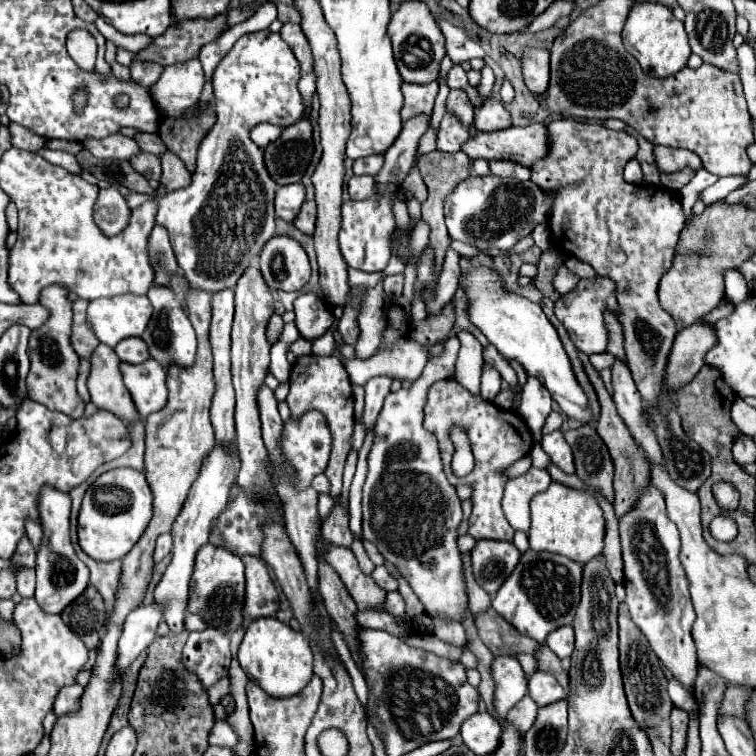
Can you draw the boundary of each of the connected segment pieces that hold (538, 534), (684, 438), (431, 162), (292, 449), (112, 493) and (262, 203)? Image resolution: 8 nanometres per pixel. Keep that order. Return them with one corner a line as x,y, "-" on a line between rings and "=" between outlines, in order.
551,482
551,486
537,494
531,502
531,528
529,544
533,550
553,552
567,556
573,562
585,564
589,558
595,558
603,550
603,514
597,506
597,500
591,494
567,488
563,484
=
555,118
545,124
549,148
547,156
537,160
531,168
531,180
545,186
545,190
553,190
553,186
569,186
569,190
561,190
561,198
557,198
557,206
553,206
553,218
549,218
549,228
553,234
553,242
557,248
565,250
567,254
573,254
581,262
587,262
595,268
599,276
605,276
615,282
615,296
619,306
619,322
623,328
623,342
625,342
625,356
627,366
635,378
637,390
641,392
643,400
647,402
647,408
653,410
653,426
655,436
659,440
659,446
665,456
665,466
671,474
671,478
685,486
687,490
697,490
711,474
711,456
697,446
681,428
681,418
675,408
675,400
665,394
663,384
663,368
665,358
669,356
673,338
677,334
675,322
661,310
657,302
657,284
661,276
673,266
675,246
679,240
679,234
683,230
683,210
681,202
675,194
671,194
665,188
654,189
639,184
627,184
623,180
623,168
625,164
637,154
637,140
629,136
627,132
615,132
601,124
589,124
589,122
575,122
573,118
=
433,150
429,154
423,154
419,156
417,160
417,168
423,176
423,182
425,186
429,188
429,198
427,202
421,206
421,212
423,212
423,220
429,224
431,232
429,232
429,242
431,246
435,248
435,254
437,254
437,262
441,264
443,260
443,254
445,250
449,248
449,234
445,230
445,222
443,222
443,200
445,200
445,194
449,194
449,188
453,188
457,182
461,182
461,178
467,178
471,174
471,160
463,154
463,152
439,152
439,150
=
317,410
303,414
299,420
289,418
289,422
285,424
285,438
281,440
281,448
285,450
285,456
289,458
289,462
293,462
293,466
295,466
293,484
297,488
309,486
313,476
321,474
325,470
325,466
329,462
329,454
331,454
331,434
329,434
325,418
321,418
321,414
317,414
=
117,468
101,474
85,492
79,512
79,544
93,560
119,560
123,558
145,532
153,516
153,494
143,472
133,468
=
266,29
241,36
235,42
235,48
221,60
213,74
215,112
219,116
215,126
209,130
199,146
197,170
193,174
193,180
189,186
173,190
157,200
157,224
163,224
169,230
177,262
193,288
201,288
207,292
235,288
237,280
259,256
265,242
275,234
273,198
277,184
269,178
269,174
265,174
263,150
251,142
249,130
259,122
277,124
273,120
279,120
279,126
285,128
305,116
305,104
297,88
299,72
301,68
291,48
279,38
279,34

